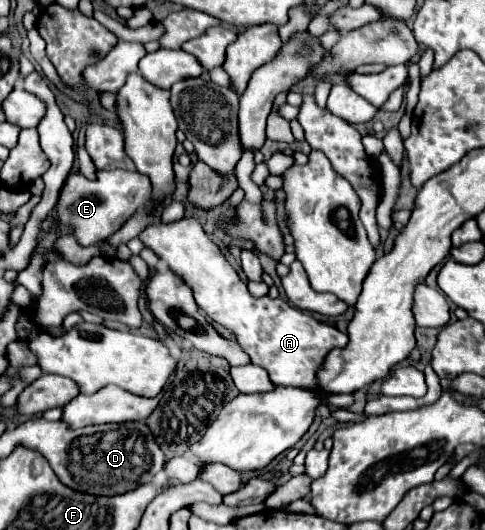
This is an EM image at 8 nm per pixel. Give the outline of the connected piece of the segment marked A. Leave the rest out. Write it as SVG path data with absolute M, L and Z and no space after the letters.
M190 217L176 223L150 223L140 235L140 241L150 247L168 267L182 275L194 291L198 307L218 325L226 327L240 347L248 353L250 361L268 371L274 385L310 387L314 383L316 369L322 365L326 353L334 347L344 347L348 335L336 327L314 319L310 313L292 307L284 299L254 297L246 289L246 283L238 277L236 269L224 257L220 247L208 239L202 225Z

